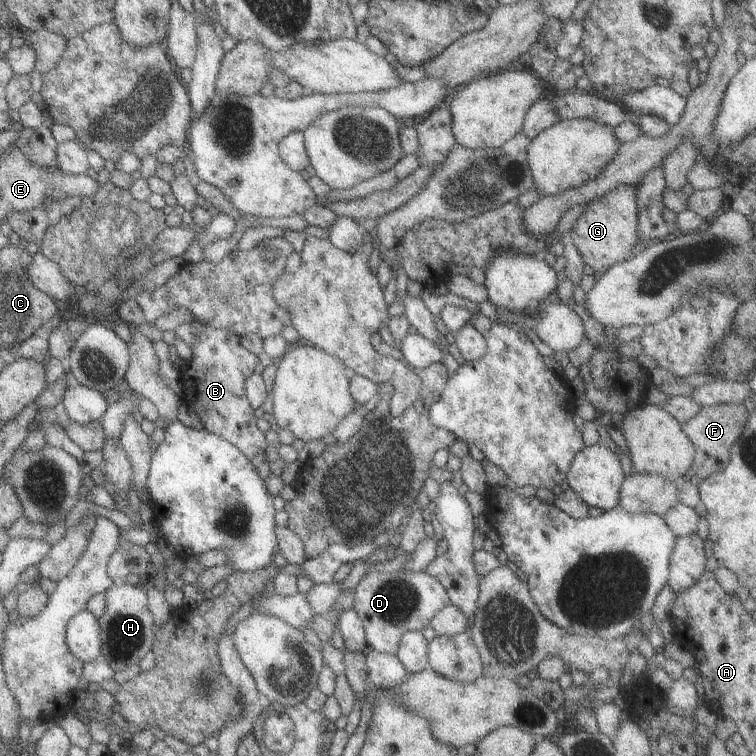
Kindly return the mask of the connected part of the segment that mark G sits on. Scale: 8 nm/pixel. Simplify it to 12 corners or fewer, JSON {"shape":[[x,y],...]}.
{"shape":[[634,185],[583,205],[568,235],[596,274],[641,245]]}

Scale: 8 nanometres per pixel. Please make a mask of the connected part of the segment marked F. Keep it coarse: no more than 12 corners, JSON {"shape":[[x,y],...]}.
{"shape":[[743,404],[702,406],[681,423],[694,457],[682,474],[697,486],[721,472],[748,413]]}

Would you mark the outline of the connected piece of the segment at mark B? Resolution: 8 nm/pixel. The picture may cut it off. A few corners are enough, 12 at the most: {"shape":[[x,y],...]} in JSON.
{"shape":[[191,322],[181,400],[257,468],[267,444],[236,334]]}

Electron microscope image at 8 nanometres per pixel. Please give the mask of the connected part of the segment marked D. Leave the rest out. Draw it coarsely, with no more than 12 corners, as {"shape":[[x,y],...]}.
{"shape":[[370,572],[353,588],[367,648],[394,655],[448,594],[425,572]]}

